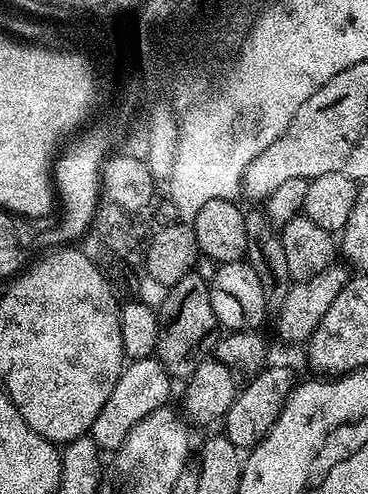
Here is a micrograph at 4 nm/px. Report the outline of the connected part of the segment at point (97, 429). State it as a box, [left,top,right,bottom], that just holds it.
[91,357,173,453]

